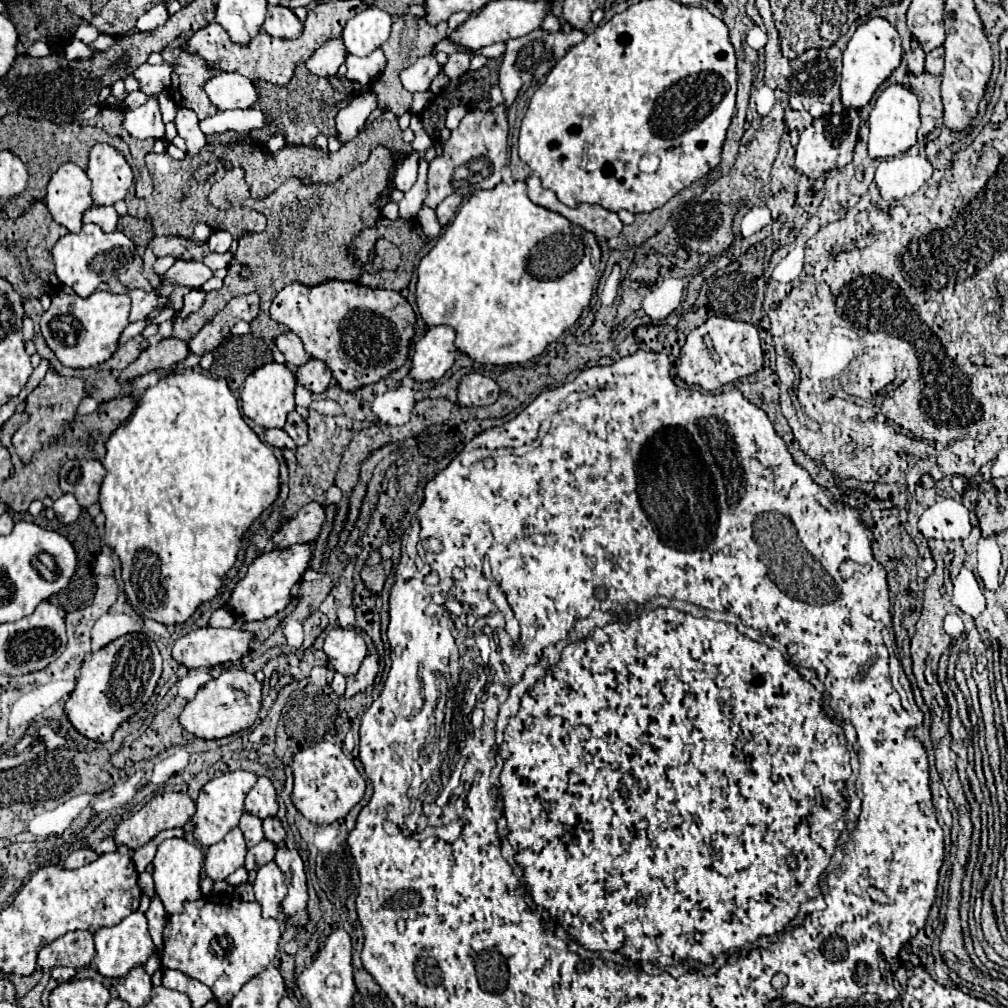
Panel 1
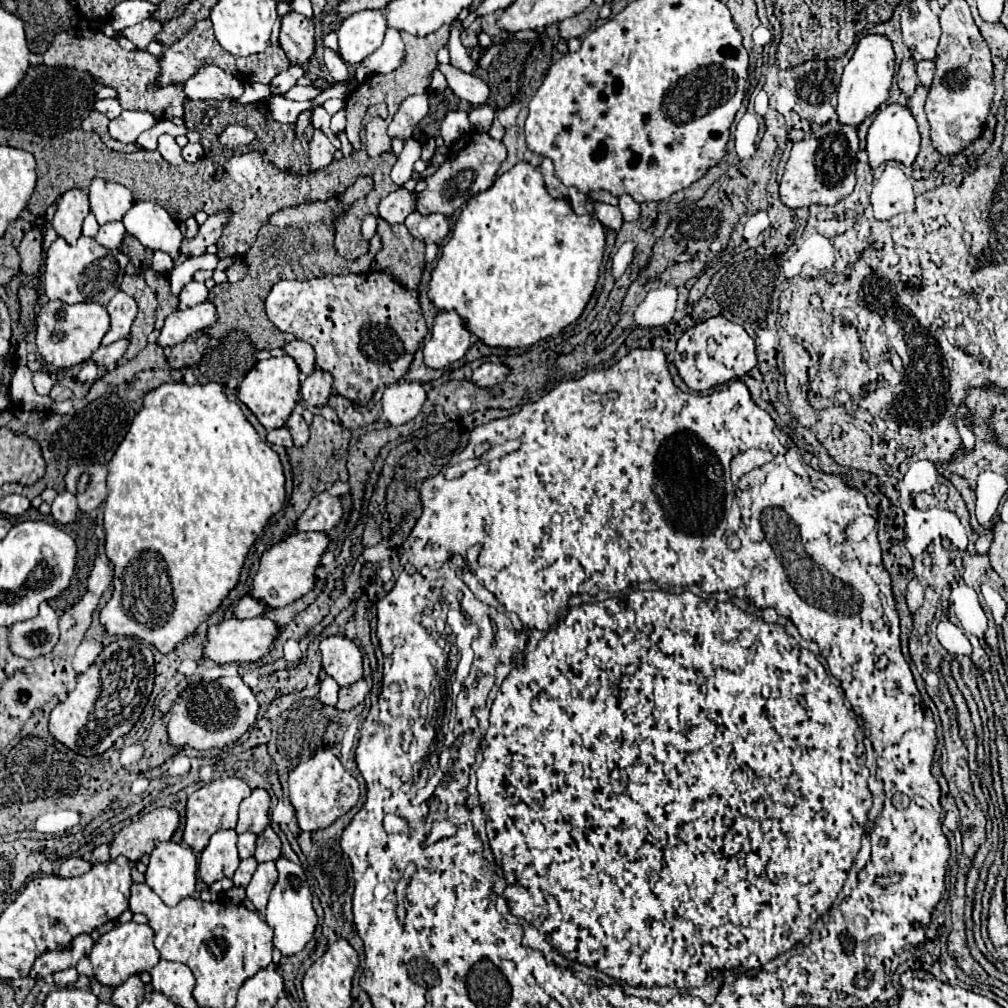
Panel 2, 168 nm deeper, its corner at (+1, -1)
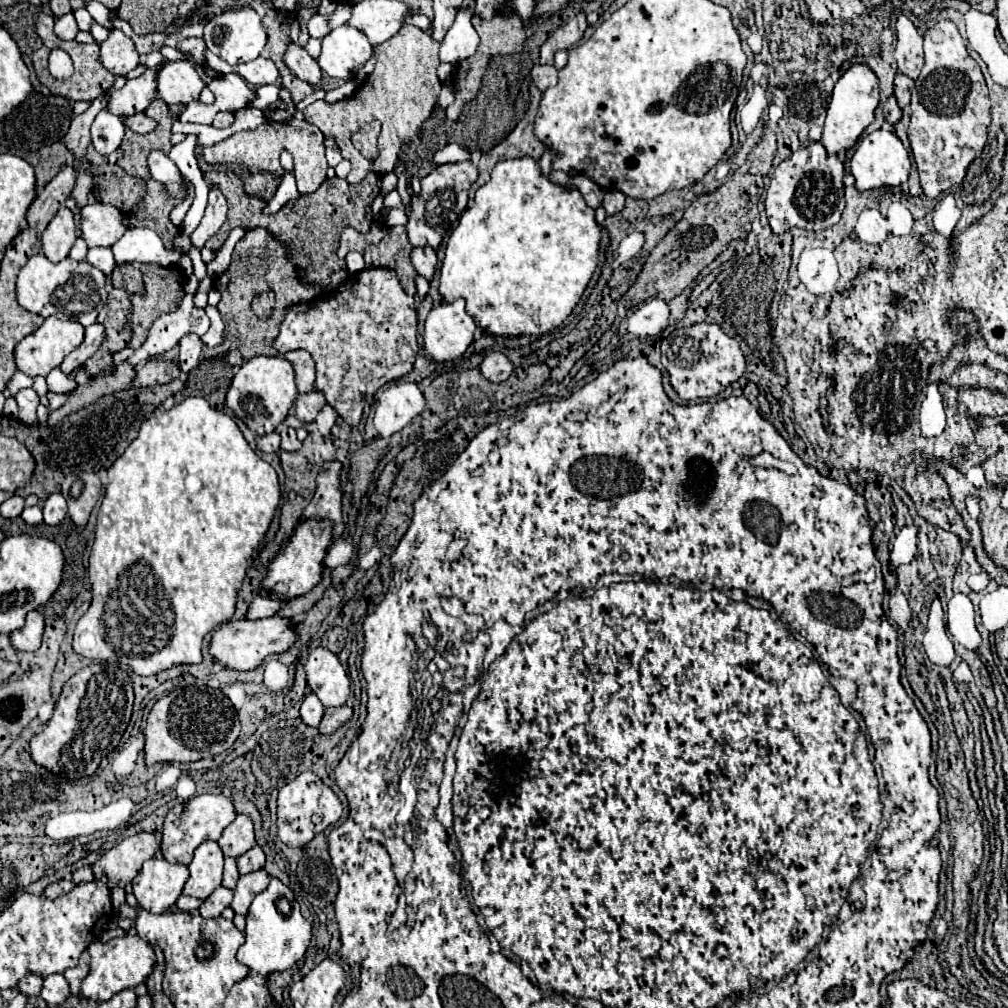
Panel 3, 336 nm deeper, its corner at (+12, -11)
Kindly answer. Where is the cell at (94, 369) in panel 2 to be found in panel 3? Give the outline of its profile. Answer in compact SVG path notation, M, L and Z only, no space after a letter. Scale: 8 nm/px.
M52 369L46 379L48 379L48 387L50 387L52 393L70 395L70 393L76 389L76 381L74 381L72 377L64 375L60 369Z

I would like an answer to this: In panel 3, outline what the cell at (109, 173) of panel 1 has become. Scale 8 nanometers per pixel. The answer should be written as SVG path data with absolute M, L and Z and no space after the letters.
M88 203L82 209L80 231L88 247L112 247L126 233L122 211L106 203Z

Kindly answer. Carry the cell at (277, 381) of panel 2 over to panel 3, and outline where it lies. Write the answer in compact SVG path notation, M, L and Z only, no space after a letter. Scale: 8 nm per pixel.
M258 355L258 357L252 357L250 361L244 361L240 371L234 375L232 385L226 393L226 405L256 435L266 435L266 433L272 433L276 425L280 425L286 419L288 409L292 407L296 397L298 397L298 391L296 391L292 363L276 355L274 357Z

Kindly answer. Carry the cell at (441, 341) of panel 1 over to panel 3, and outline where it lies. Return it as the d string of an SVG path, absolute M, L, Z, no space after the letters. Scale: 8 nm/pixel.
M466 301L436 305L426 317L424 349L432 361L452 361L464 355L474 341L476 321L466 311Z

